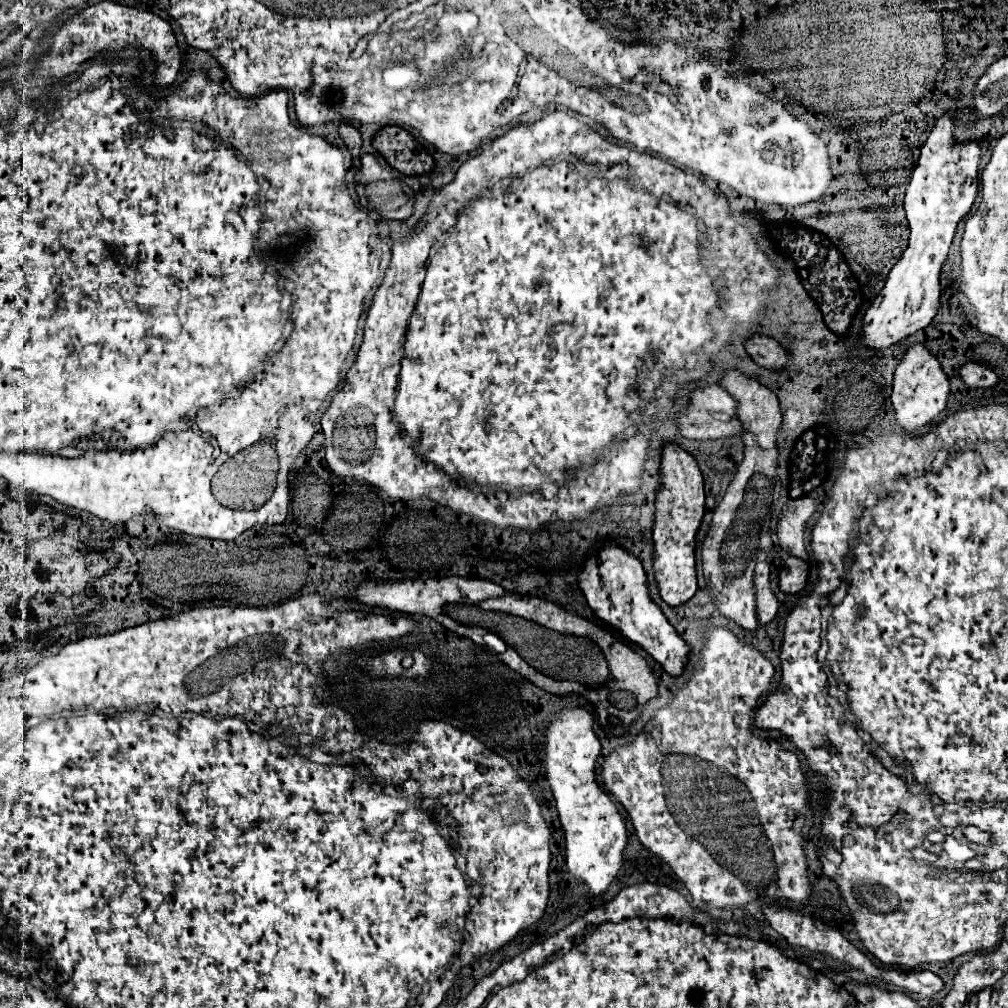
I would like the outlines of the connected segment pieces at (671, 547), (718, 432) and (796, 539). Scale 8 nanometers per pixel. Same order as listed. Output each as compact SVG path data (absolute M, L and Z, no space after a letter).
M677 444L663 448L661 462L661 490L657 494L657 510L653 524L653 544L655 544L655 580L659 584L661 598L667 604L687 602L697 590L697 570L695 570L695 536L705 514L705 492L703 476L693 460Z
M707 386L693 392L691 406L679 416L679 430L685 438L707 440L707 438L729 438L743 436L745 428L737 416L737 400L723 386Z
M813 496L795 498L783 506L777 534L779 534L779 544L787 554L801 560L809 558L803 540L805 540L807 522L815 510L817 510L817 498Z

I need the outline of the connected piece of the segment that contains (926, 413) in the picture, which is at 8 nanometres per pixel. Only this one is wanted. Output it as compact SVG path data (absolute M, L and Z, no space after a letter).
M913 346L895 370L891 402L893 402L893 408L895 408L897 424L907 434L915 434L921 428L931 426L939 418L939 414L945 410L947 398L949 398L949 378L941 370L937 358L927 348Z

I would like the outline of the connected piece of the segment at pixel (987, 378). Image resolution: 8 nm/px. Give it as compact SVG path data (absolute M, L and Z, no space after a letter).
M967 362L959 370L959 376L971 388L991 388L991 386L997 384L997 376L989 368L985 368L977 362Z

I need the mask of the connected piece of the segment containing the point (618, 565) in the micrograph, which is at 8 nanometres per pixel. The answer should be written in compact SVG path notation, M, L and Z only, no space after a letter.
M607 542L597 554L589 554L583 572L579 574L579 588L583 590L587 604L591 606L593 614L617 630L623 638L645 648L645 652L659 662L669 674L679 676L685 662L689 648L677 636L673 626L667 622L659 606L651 600L647 588L647 576L637 558L627 554L615 542Z

